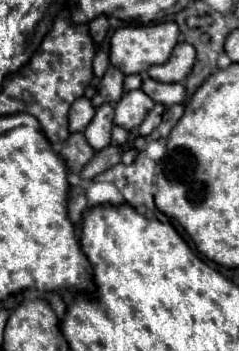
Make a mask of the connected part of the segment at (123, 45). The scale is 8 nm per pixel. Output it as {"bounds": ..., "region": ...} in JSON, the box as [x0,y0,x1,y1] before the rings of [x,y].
{"bounds":[111,21,179,75],"region":[[[173,21],[157,23],[157,25],[139,25],[139,27],[119,27],[111,35],[111,63],[121,67],[125,75],[131,73],[145,73],[151,65],[161,65],[169,59],[173,47],[177,45],[179,27]]]}

